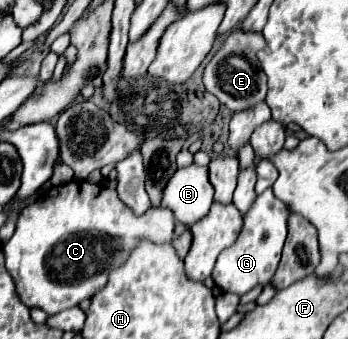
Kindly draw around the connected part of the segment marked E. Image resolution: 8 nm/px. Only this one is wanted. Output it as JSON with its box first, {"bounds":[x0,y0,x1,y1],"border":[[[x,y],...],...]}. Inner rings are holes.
{"bounds":[202,30,268,112],"border":[[[234,30],[234,32],[230,32],[226,36],[220,50],[216,50],[214,56],[206,62],[204,74],[202,74],[204,88],[210,94],[214,94],[220,100],[220,104],[224,104],[228,110],[240,112],[240,110],[252,108],[254,104],[258,104],[258,102],[262,102],[266,98],[266,92],[268,92],[266,80],[268,78],[260,70],[260,62],[256,58],[256,52],[260,48],[264,48],[264,46],[266,46],[266,42],[264,42],[262,34]]]}

